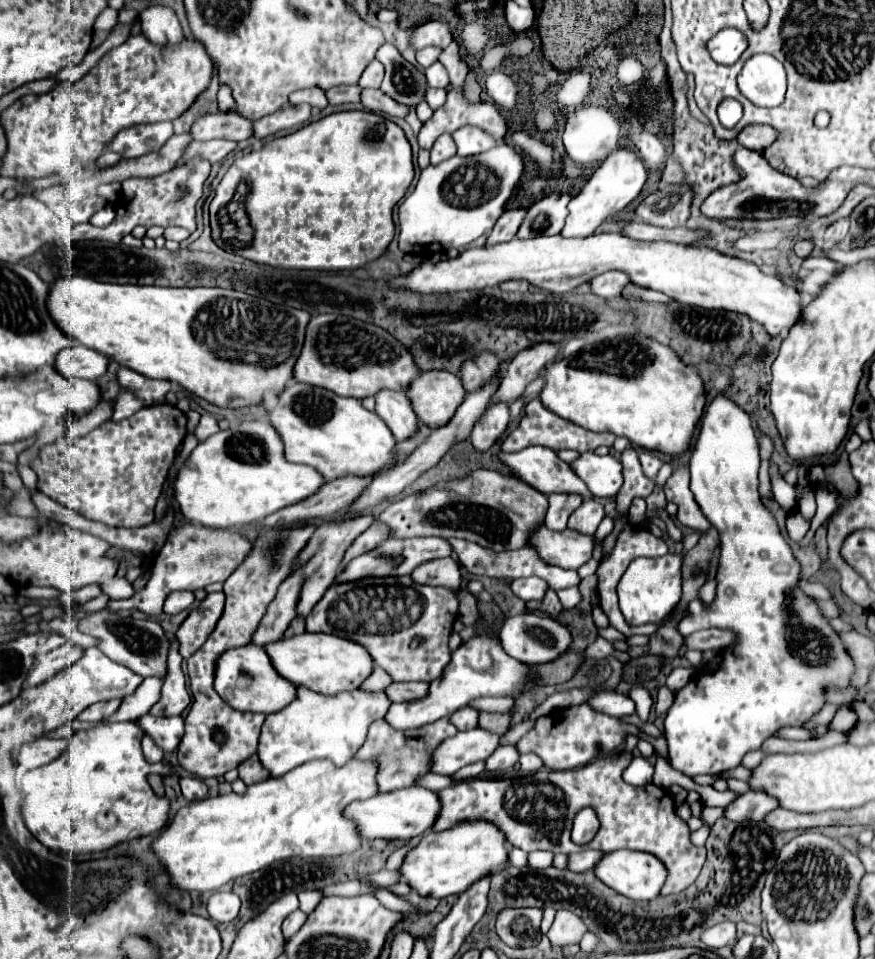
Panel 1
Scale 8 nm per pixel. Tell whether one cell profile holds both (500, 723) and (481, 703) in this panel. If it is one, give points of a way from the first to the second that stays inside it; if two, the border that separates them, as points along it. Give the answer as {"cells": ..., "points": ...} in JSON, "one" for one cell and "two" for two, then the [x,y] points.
{"cells":"two","points":[[479,711],[504,713],[505,711],[511,710],[514,707]]}

